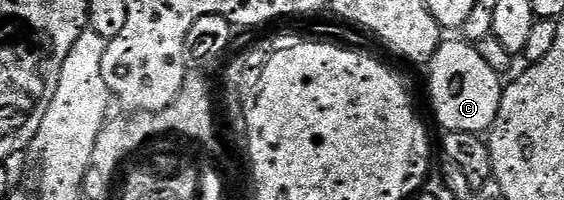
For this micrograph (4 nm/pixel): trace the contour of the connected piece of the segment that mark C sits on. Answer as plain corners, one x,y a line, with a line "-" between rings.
463,39
441,40
427,69
428,93
432,96
432,109
436,112
436,121
441,125
441,130
487,134
496,122
505,82
501,74
496,73
486,59
482,59
479,48

